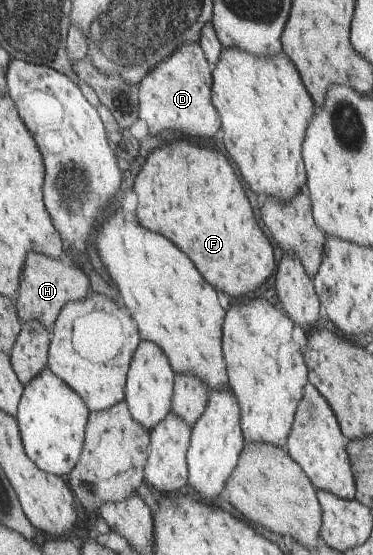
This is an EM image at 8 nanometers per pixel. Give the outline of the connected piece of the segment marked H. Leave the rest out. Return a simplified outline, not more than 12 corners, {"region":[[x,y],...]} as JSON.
{"region":[[29,256],[22,322],[53,331],[66,304],[84,299],[90,278],[77,263]]}

